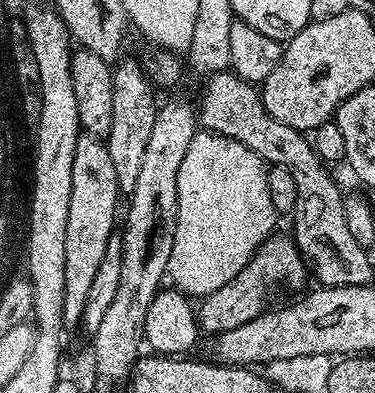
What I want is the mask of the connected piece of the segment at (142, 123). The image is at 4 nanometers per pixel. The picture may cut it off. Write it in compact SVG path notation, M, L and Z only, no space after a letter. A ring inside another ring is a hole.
M123 58L113 68L112 82L114 83L113 123L106 138L110 151L111 162L114 164L115 175L121 192L130 193L138 181L139 170L142 168L146 146L150 143L154 119L157 118L159 102L156 101L155 86L147 74L145 66L134 59Z

